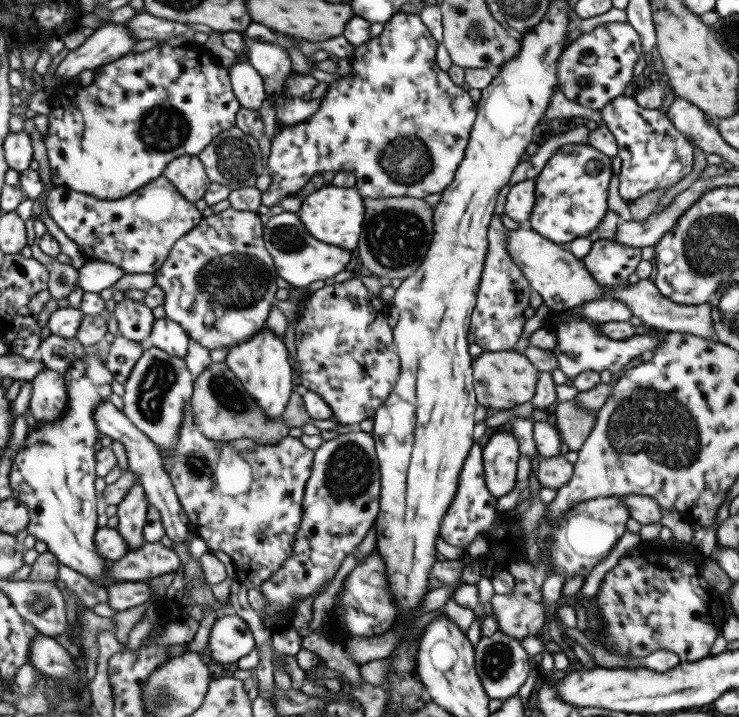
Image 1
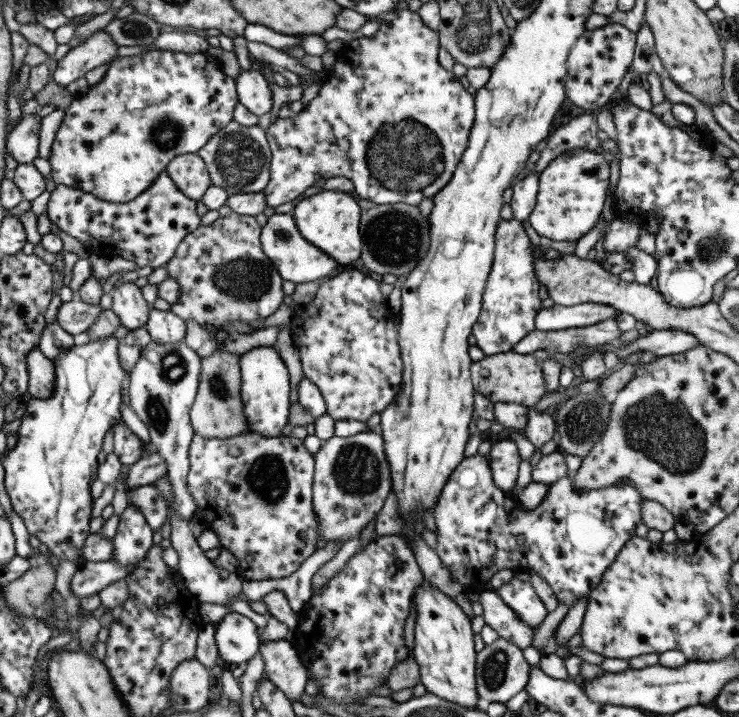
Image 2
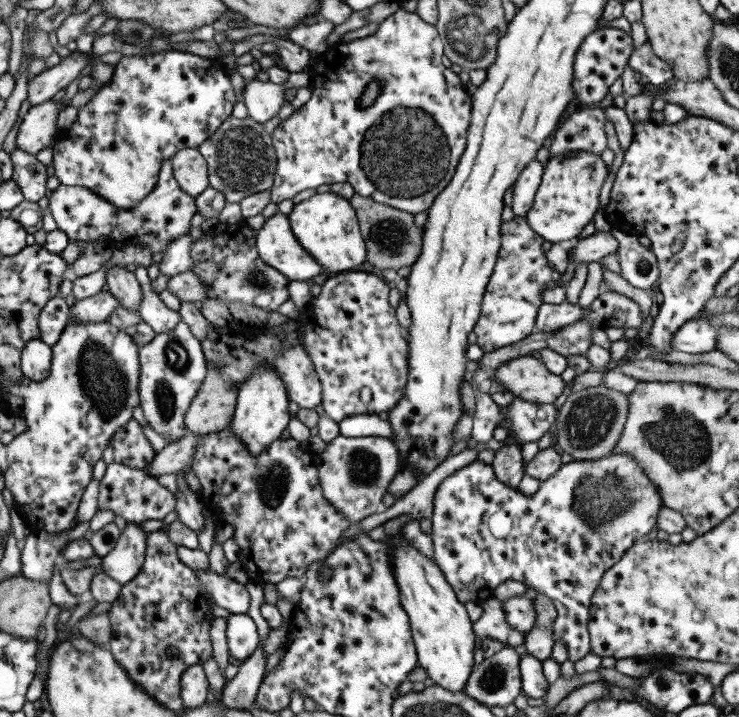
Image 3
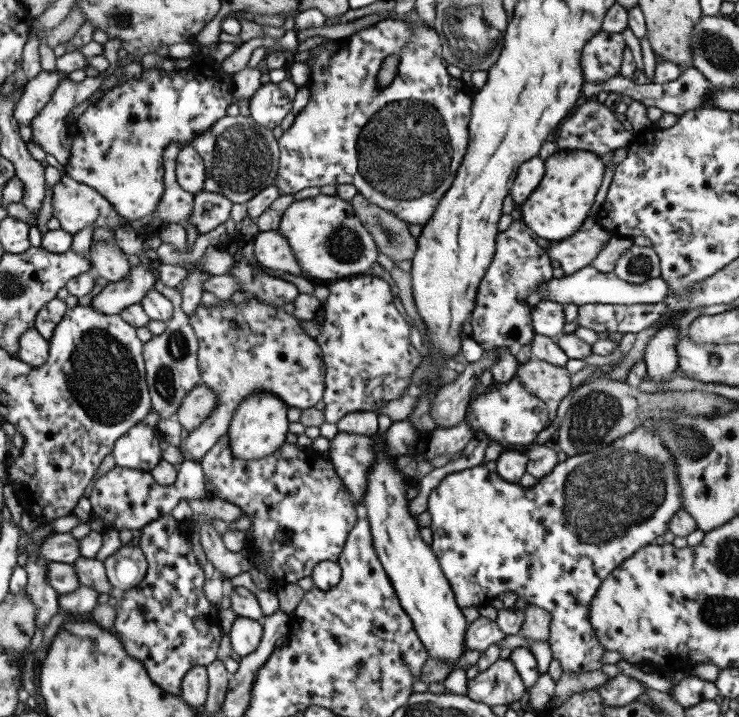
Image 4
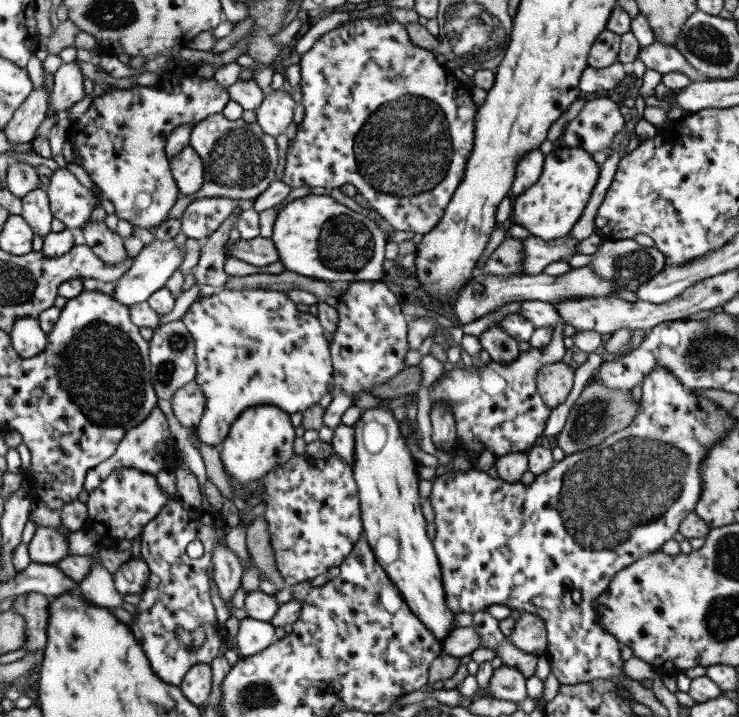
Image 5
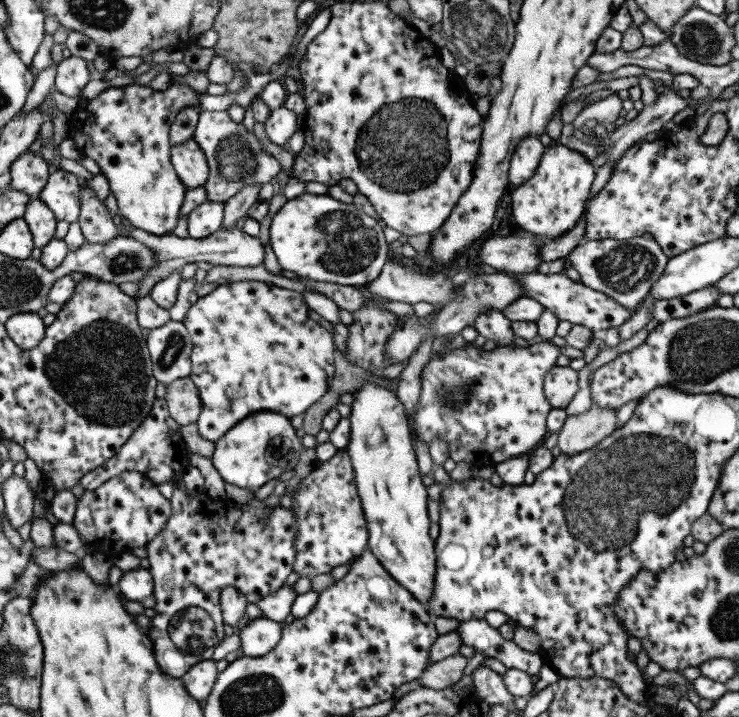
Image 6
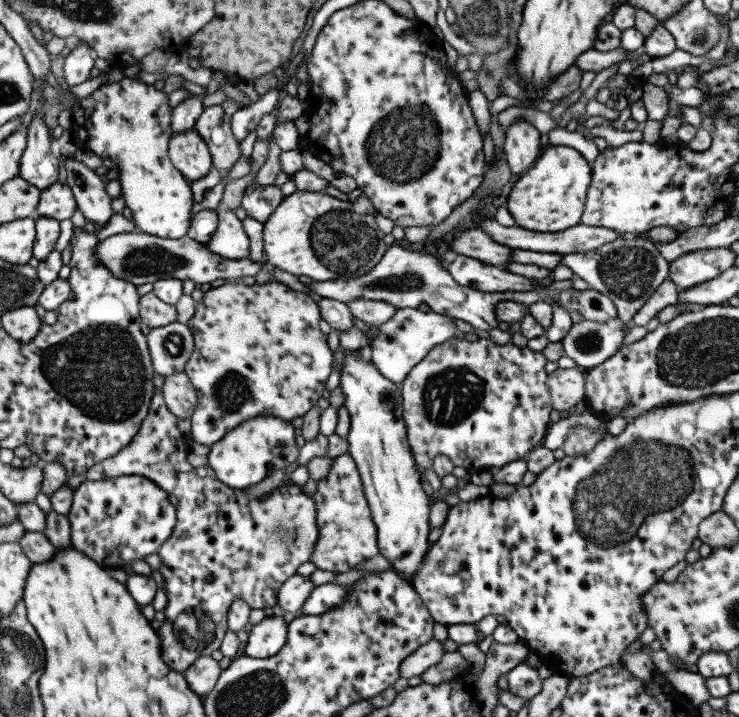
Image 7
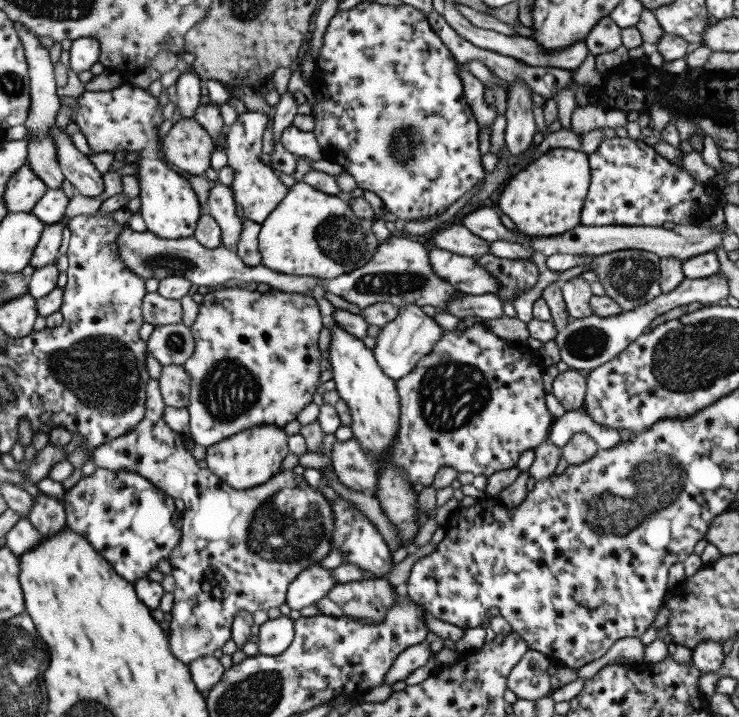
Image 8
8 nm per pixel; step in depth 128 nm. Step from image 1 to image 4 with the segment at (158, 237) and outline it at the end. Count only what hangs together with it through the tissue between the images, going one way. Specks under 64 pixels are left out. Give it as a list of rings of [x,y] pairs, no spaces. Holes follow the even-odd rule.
[[[177,142],[167,146],[163,152],[164,192],[160,197],[156,210],[151,215],[128,222],[136,231],[144,232],[152,222],[152,218],[158,218],[158,216],[168,224],[172,223],[172,225],[185,226],[187,220],[189,220],[189,216],[193,211],[194,195],[178,184],[177,176],[175,175],[176,159],[183,146],[185,144]],[[63,173],[60,181],[53,187],[52,206],[53,217],[59,220],[61,229],[72,235],[88,227],[92,229],[108,227],[113,230],[128,222],[116,212],[112,203],[109,203],[96,189],[76,182]]]

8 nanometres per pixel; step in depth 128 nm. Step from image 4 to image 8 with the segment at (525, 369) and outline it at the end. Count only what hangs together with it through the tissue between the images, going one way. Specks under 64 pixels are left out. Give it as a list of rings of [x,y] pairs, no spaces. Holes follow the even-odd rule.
[[[568,369],[556,376],[551,393],[566,411],[576,410],[583,406],[587,389],[585,378],[585,373],[574,369]]]

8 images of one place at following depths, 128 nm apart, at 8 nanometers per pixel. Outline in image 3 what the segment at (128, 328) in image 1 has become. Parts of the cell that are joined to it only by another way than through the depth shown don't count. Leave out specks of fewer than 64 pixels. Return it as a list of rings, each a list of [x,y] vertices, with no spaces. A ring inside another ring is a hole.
[[[107,264],[106,281],[110,293],[120,301],[120,306],[138,312],[142,303],[142,288],[134,272],[129,272],[126,265]]]

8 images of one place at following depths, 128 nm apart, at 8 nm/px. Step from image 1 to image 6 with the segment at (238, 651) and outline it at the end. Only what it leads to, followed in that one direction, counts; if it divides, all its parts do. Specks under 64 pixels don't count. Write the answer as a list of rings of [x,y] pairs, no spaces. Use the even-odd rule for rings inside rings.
[[[262,616],[250,620],[239,633],[241,638],[239,654],[249,657],[268,654],[278,644],[282,632],[280,622],[274,622]]]

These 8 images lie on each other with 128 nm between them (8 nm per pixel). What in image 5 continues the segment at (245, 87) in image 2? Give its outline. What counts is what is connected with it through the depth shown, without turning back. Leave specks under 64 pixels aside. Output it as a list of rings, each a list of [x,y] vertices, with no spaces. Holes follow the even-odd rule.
[[[285,89],[270,90],[263,94],[260,106],[255,110],[257,123],[261,129],[274,138],[280,133],[284,134],[292,122],[293,110],[296,102],[291,92]]]

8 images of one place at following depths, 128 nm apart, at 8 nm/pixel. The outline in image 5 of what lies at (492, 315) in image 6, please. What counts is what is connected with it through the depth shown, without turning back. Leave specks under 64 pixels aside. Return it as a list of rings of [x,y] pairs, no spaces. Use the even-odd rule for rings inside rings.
[[[495,324],[479,336],[479,341],[494,362],[512,363],[521,352],[518,349],[520,348],[518,341],[511,338],[501,326]]]

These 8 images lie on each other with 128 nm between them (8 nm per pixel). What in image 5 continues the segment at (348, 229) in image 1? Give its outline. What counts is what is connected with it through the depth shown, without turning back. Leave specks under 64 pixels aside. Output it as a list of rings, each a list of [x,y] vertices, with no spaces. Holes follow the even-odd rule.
[[[310,193],[290,201],[278,213],[271,240],[278,249],[280,262],[284,264],[287,271],[338,286],[354,282],[382,281],[386,264],[388,264],[385,259],[385,248],[388,243],[386,233],[373,220],[346,207],[329,194]]]

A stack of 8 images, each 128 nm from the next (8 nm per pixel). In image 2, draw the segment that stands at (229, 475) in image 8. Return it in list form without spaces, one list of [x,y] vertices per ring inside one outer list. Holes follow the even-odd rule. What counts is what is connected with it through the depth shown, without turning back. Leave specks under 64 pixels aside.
[[[258,346],[241,354],[241,397],[244,414],[249,422],[248,432],[266,438],[281,435],[282,428],[289,422],[290,376],[276,347]]]

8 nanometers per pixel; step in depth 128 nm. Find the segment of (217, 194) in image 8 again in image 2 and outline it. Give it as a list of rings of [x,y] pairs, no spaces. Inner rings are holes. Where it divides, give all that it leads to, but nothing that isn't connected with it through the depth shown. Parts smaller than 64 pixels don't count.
[[[274,213],[267,218],[266,224],[262,227],[260,234],[260,244],[262,250],[273,266],[278,270],[280,277],[287,282],[295,284],[312,282],[324,277],[332,278],[341,266],[328,258],[328,254],[324,254],[320,248],[316,248],[314,244],[310,244],[308,240],[300,235],[300,231],[296,228],[294,217],[289,213]],[[76,297],[71,302],[62,303],[55,321],[68,334],[74,336],[80,332],[87,332],[102,311],[100,304],[90,305]]]

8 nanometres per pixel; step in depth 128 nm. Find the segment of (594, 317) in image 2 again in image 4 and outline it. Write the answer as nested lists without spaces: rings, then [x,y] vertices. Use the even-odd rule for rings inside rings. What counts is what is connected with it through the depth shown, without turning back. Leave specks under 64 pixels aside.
[[[542,300],[530,310],[535,334],[543,334],[556,338],[562,333],[565,324],[564,308],[562,304]]]

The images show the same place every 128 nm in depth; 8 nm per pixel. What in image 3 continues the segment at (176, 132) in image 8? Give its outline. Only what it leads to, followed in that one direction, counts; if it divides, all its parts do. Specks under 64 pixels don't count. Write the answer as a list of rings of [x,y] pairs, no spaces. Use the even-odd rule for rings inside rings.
[[[184,148],[171,158],[173,175],[180,188],[194,199],[209,187],[206,159],[197,148]]]

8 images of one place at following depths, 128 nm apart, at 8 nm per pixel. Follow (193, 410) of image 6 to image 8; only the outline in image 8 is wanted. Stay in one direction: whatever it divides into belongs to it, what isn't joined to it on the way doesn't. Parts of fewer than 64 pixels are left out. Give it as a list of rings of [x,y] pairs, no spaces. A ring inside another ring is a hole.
[[[182,365],[164,366],[158,383],[165,406],[188,406],[191,383]]]

